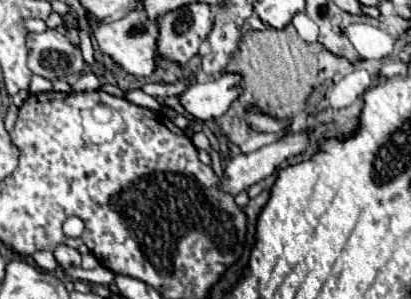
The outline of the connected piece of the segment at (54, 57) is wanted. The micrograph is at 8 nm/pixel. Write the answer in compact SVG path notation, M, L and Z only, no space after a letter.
M46 30L42 34L28 32L28 68L48 80L78 74L84 68L84 58L78 48L58 30Z

